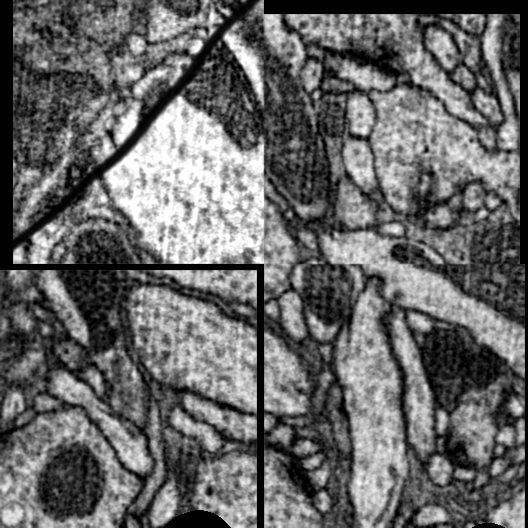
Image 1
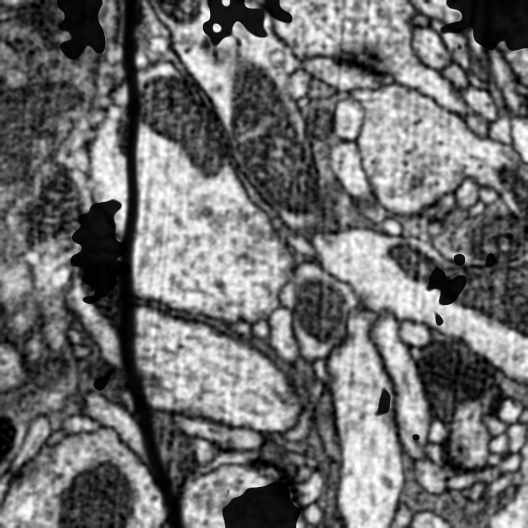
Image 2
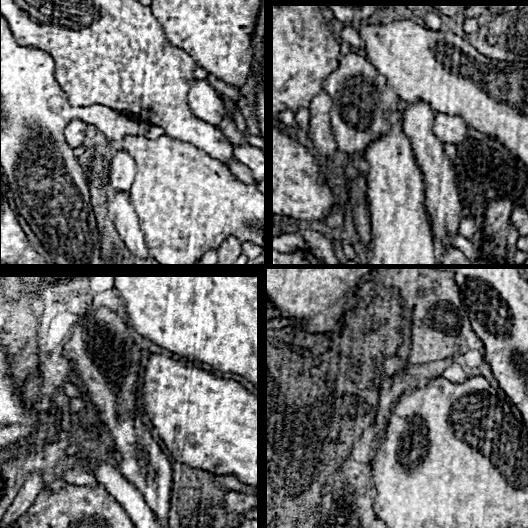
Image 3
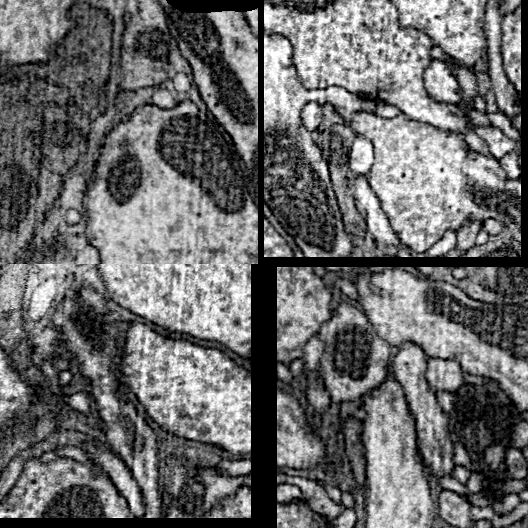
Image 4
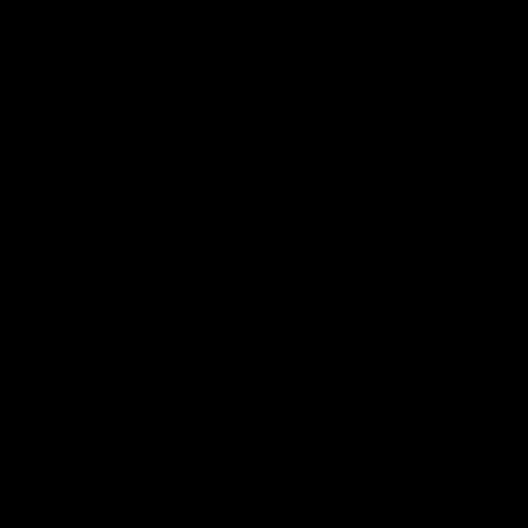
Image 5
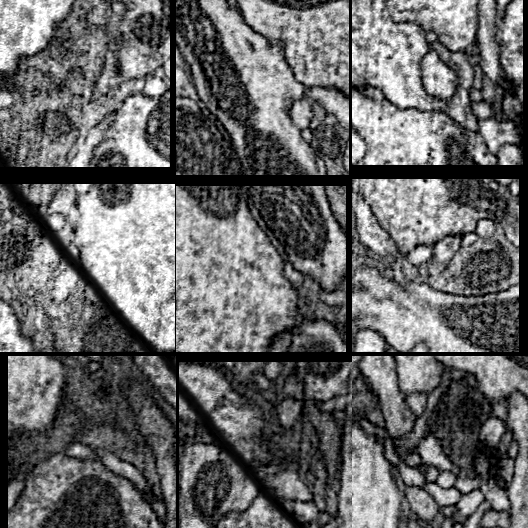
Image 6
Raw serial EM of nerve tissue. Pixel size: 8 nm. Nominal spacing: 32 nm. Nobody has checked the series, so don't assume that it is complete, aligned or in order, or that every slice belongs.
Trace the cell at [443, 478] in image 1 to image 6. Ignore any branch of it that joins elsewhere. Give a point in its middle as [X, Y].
[425, 508]

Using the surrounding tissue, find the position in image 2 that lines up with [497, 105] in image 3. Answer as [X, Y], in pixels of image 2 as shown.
[465, 309]

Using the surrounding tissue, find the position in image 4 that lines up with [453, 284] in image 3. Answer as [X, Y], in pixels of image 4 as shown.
[158, 8]

